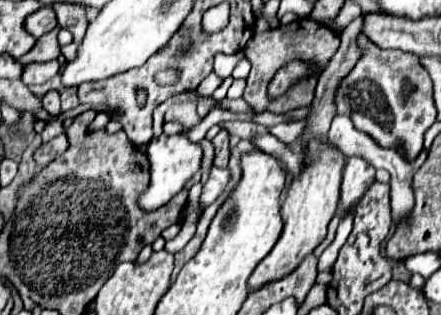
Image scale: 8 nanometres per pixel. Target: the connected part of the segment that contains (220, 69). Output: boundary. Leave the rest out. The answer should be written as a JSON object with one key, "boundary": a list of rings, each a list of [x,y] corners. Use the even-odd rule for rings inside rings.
{"boundary":[[[244,51],[238,52],[238,54],[225,55],[218,53],[214,57],[214,71],[216,74],[225,78],[232,74],[233,69],[237,65],[238,61],[245,55]]]}

